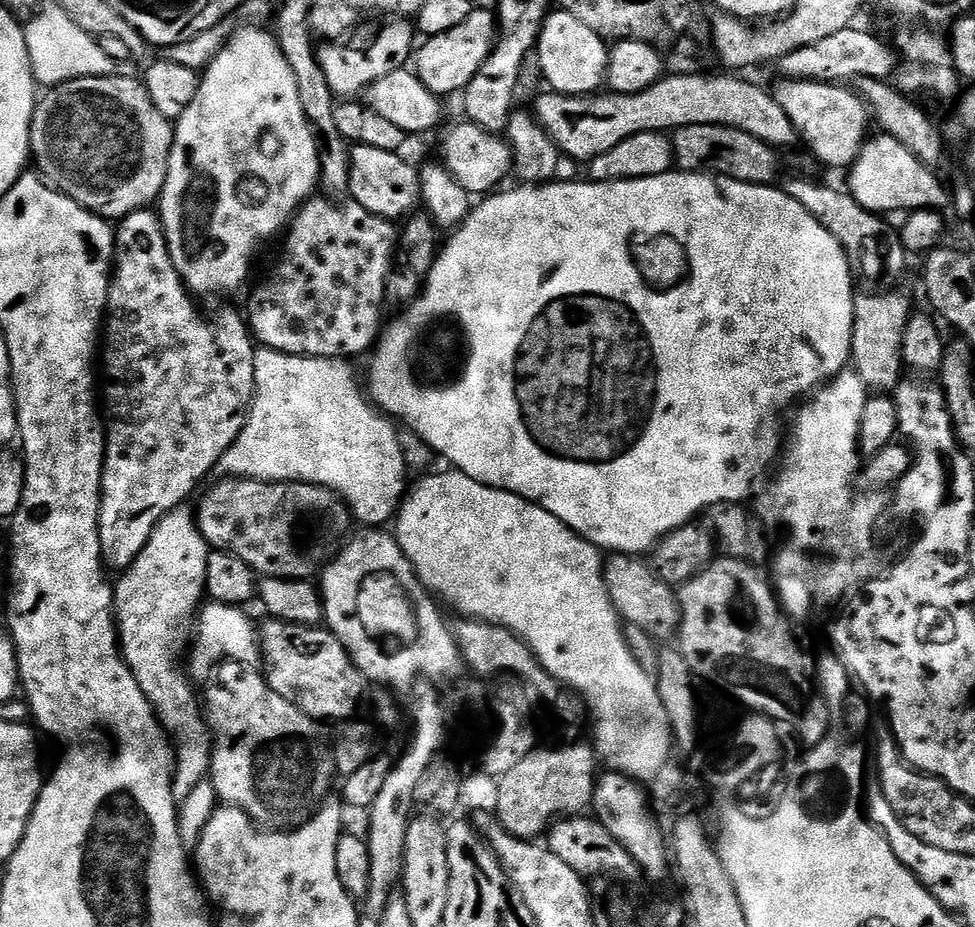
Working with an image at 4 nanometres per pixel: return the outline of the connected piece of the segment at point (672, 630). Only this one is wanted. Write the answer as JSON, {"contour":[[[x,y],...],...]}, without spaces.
{"contour":[[[612,554],[603,561],[604,581],[606,590],[610,594],[610,602],[614,606],[617,616],[625,625],[633,624],[638,626],[638,630],[646,630],[646,634],[651,636],[653,641],[668,640],[677,635],[680,626],[680,601],[673,585],[662,582],[652,569],[648,567],[643,559],[632,554]]]}

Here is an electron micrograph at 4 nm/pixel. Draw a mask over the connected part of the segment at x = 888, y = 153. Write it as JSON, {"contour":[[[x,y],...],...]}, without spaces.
{"contour":[[[872,134],[865,139],[852,167],[847,169],[846,188],[852,193],[858,206],[877,214],[886,214],[890,210],[906,210],[911,213],[920,209],[947,209],[950,192],[948,188],[946,190],[940,185],[936,175],[937,173],[927,168],[917,156],[910,154],[910,150],[906,150],[906,146],[898,142],[898,138]]]}

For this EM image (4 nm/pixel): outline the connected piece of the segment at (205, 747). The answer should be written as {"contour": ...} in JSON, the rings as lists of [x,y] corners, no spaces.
{"contour":[[[181,506],[167,512],[158,522],[154,534],[150,534],[150,542],[138,554],[138,558],[119,577],[120,585],[114,588],[114,616],[118,627],[118,643],[121,655],[128,668],[135,676],[139,688],[156,714],[165,733],[175,740],[174,744],[174,775],[172,789],[177,803],[190,796],[191,791],[199,782],[207,779],[211,773],[212,747],[211,737],[203,715],[194,704],[192,690],[177,660],[190,633],[197,613],[201,611],[202,601],[206,596],[206,562],[210,551],[208,543],[202,538],[197,517]]]}

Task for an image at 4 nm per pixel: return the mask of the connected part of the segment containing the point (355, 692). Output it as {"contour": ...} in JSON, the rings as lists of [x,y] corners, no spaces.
{"contour":[[[272,617],[264,619],[258,628],[258,643],[261,652],[262,674],[272,690],[279,697],[286,698],[288,702],[305,713],[313,720],[322,718],[327,722],[338,722],[349,719],[362,696],[366,687],[363,676],[356,670],[348,659],[348,652],[342,646],[339,638],[328,629],[305,624],[287,623]]]}

